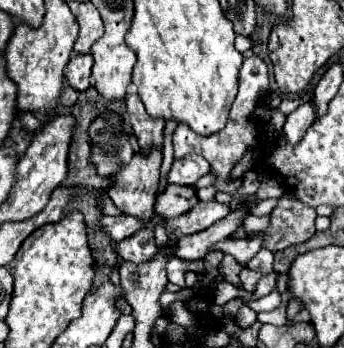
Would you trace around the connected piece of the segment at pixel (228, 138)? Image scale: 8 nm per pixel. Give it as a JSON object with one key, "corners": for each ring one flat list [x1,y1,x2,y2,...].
{"corners":[[251,56,239,68,239,92,237,92,237,98,235,98,233,106,231,106,231,110,229,110,229,118,227,118,225,128,221,132,217,132,217,134,211,134,211,136,199,136,191,128,187,128,187,124,181,122,177,126,177,130,175,130,175,134,173,134,175,158,183,158,183,156,193,154,193,152,201,154,211,164,211,174,215,174,213,188,217,188,219,192,225,192,229,196,237,194,237,190,241,188,243,176,231,178,231,170,243,158,243,154,247,154,251,150,251,124,257,124,255,108,261,102,263,92,269,92,267,66,259,56]]}

